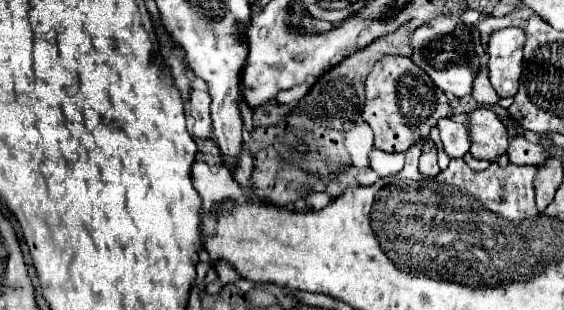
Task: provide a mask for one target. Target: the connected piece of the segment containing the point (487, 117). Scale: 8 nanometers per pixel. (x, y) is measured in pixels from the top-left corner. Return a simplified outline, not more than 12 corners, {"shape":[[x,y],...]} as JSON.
{"shape":[[486,107],[468,113],[470,153],[496,161],[508,149],[506,125]]}

